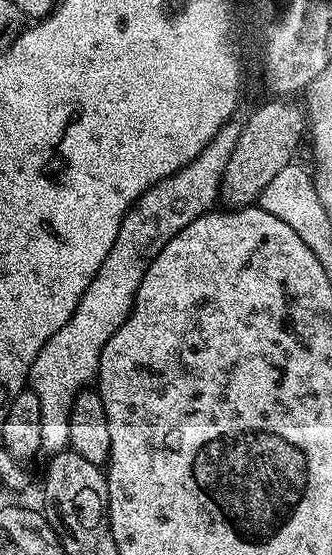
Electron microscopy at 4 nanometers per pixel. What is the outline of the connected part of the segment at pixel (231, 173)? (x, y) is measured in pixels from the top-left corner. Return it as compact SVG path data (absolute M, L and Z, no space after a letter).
M277 96L273 102L265 102L246 122L243 122L239 132L239 140L235 140L235 148L231 148L231 156L227 160L225 170L219 176L219 198L226 207L240 208L242 206L252 206L260 199L263 188L271 184L271 180L278 172L283 172L296 158L297 145L301 142L301 137L307 134L307 114L300 105L296 106L296 101L286 100Z

